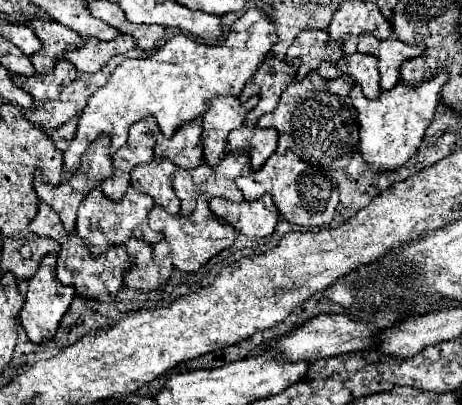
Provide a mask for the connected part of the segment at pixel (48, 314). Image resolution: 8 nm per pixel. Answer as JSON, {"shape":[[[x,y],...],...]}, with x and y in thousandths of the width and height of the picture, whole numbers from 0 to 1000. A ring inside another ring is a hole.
{"shape":[[[100,630],[82,654],[78,679],[61,694],[61,723],[56,723],[56,738],[52,738],[48,773],[43,773],[43,798],[48,798],[56,827],[69,847],[95,847],[95,842],[104,842],[121,827],[126,798],[130,798],[134,778],[147,768],[147,758],[160,738],[156,709],[139,709],[121,689],[117,664],[121,664],[121,630]]]}

